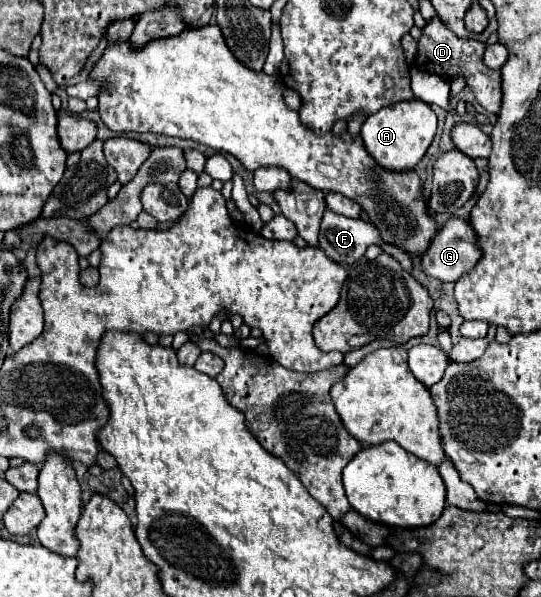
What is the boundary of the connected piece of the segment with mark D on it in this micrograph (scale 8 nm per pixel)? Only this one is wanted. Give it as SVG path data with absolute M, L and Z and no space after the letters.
M433 17L427 21L421 39L417 41L417 57L415 67L433 75L439 75L443 79L455 79L463 77L471 93L477 97L481 107L485 111L497 113L501 107L501 73L497 69L489 69L483 63L483 51L487 43L473 41L473 39L459 39L453 31L449 31L439 17Z

